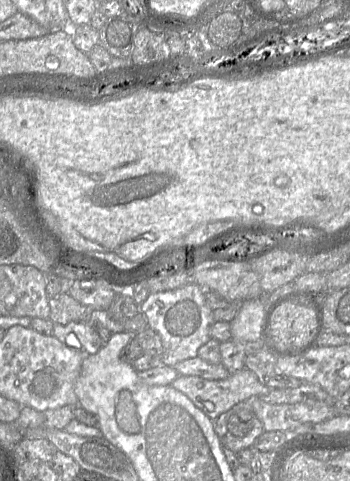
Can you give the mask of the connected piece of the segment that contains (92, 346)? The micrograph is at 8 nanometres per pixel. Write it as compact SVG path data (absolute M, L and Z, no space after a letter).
M69 322L66 325L54 323L52 335L68 347L97 353L104 345L97 331L88 322Z

